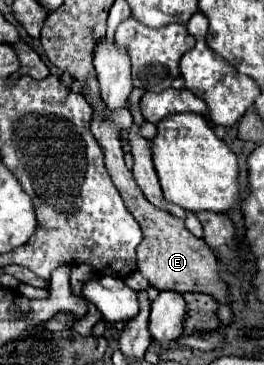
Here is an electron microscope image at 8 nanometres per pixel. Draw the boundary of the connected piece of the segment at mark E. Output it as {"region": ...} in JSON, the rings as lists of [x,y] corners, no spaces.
{"region":[[[105,109],[105,117],[101,117],[99,113],[93,115],[91,131],[93,131],[95,139],[99,141],[99,145],[103,147],[105,165],[107,165],[113,185],[119,189],[119,193],[125,201],[125,207],[129,209],[129,213],[135,217],[135,221],[143,229],[143,241],[137,249],[137,263],[139,263],[137,273],[141,273],[149,281],[149,285],[159,291],[171,289],[171,291],[179,291],[179,293],[187,293],[187,291],[207,293],[207,295],[215,297],[219,303],[229,305],[227,285],[217,275],[217,259],[215,259],[213,251],[207,247],[207,243],[203,239],[195,237],[193,233],[189,233],[183,219],[173,217],[173,215],[157,209],[155,205],[151,205],[145,199],[145,195],[141,193],[141,189],[137,187],[133,173],[127,169],[127,165],[123,161],[123,147],[121,147],[121,133],[129,125],[133,125],[133,117],[127,109],[117,111],[115,115],[111,115],[111,111]]]}

